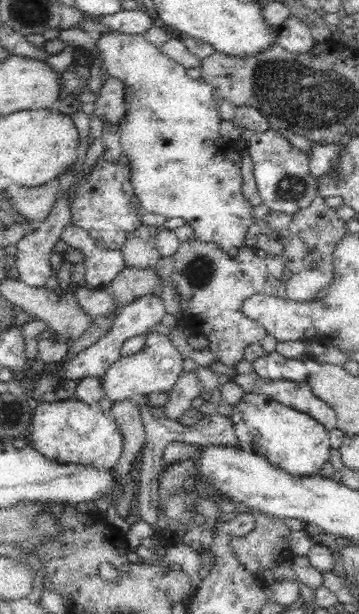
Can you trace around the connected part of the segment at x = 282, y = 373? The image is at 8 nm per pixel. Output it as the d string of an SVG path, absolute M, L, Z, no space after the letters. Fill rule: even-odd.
M276 350L252 360L253 372L269 380L305 381L309 376L305 358L285 358Z

